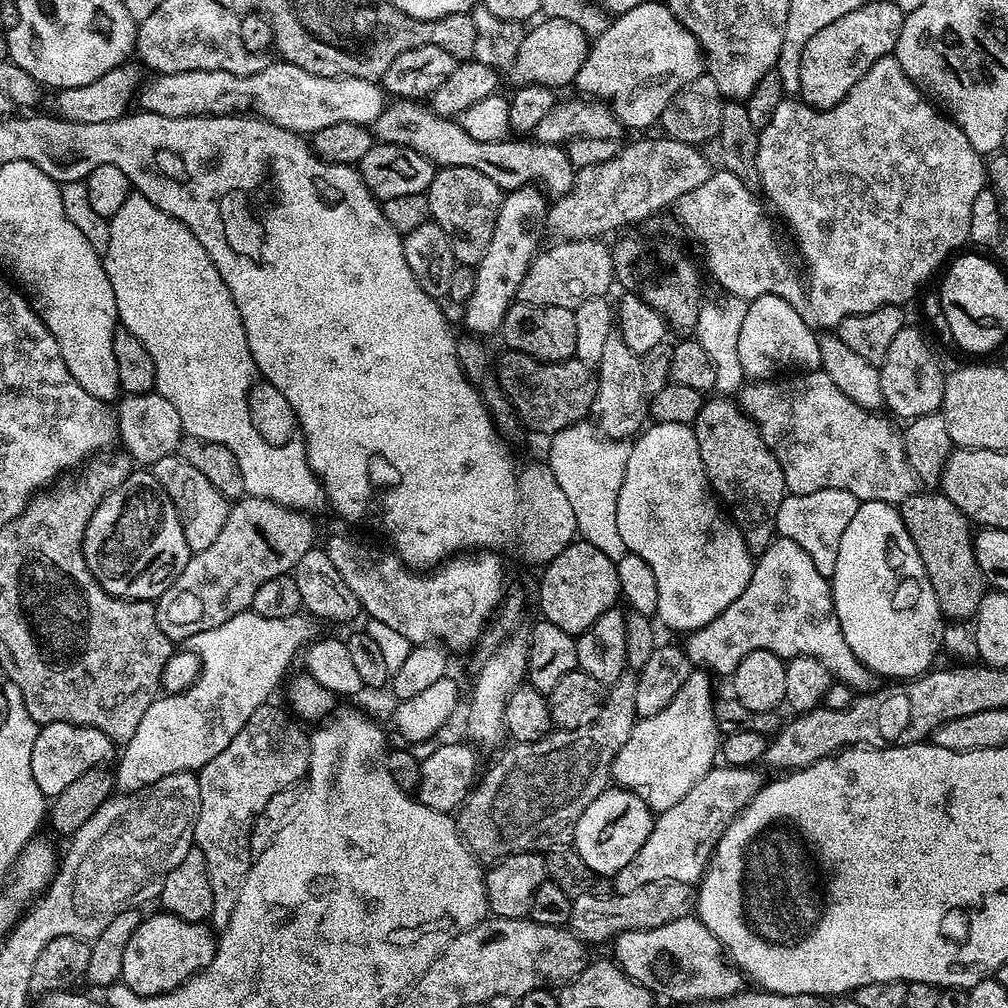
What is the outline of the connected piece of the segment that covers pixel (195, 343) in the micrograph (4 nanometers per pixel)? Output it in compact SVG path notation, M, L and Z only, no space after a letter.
M135 190L128 195L126 202L122 202L118 214L111 216L108 225L110 246L106 246L102 259L110 286L114 286L116 315L122 327L134 334L134 338L146 346L150 358L154 358L155 391L178 410L185 433L226 446L242 470L242 482L248 496L257 496L287 508L312 510L308 508L322 500L324 486L310 466L308 449L300 442L270 446L270 442L254 430L254 422L250 422L248 391L257 375L256 363L246 342L246 330L238 306L234 306L226 282L222 282L222 274L218 274L214 262L210 262L210 254L202 250L202 242L198 242L178 218L166 214L166 210L158 210L150 198Z

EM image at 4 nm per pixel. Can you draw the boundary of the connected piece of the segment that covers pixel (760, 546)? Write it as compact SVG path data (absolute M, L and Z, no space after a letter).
M729 397L707 399L693 428L713 491L727 506L730 518L743 534L749 551L756 554L763 552L775 539L778 510L787 493L785 475L777 456L769 450L756 421L745 415L743 409Z

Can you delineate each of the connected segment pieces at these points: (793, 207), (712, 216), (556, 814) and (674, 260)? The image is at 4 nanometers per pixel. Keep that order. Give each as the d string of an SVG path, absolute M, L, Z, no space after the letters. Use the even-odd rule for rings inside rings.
M895 55L883 56L854 82L854 86L833 108L818 109L805 104L799 98L785 98L774 110L774 118L765 128L759 129L758 150L756 151L756 174L759 187L764 187L768 200L784 215L786 223L796 235L796 244L812 271L812 285L806 288L806 304L812 307L811 319L821 329L835 330L842 318L854 314L866 314L884 304L907 305L907 300L921 291L920 283L939 266L943 265L968 240L970 230L970 210L974 210L974 198L986 186L986 160L981 153L970 146L970 140L962 134L957 124L953 124L943 111L937 110L925 98L917 85L902 70Z
M722 168L713 171L713 174L692 190L684 194L674 205L675 212L687 230L698 240L706 254L706 264L712 276L718 283L724 284L725 293L733 297L740 297L744 301L751 302L757 296L781 296L790 306L800 308L802 304L802 284L796 278L796 272L788 265L786 257L780 253L776 240L772 237L772 224L764 217L764 212L759 202L752 196L753 189L742 183L736 175Z
M625 670L622 675L615 680L612 685L609 685L607 692L605 693L604 703L601 705L599 711L596 712L596 716L586 724L586 726L578 726L574 730L565 732L563 730L552 730L547 736L543 736L538 741L532 741L529 744L513 743L512 748L508 748L501 754L500 760L496 760L488 768L488 773L479 777L478 783L473 787L472 791L468 793L463 804L458 809L458 815L455 817L457 828L460 829L460 837L463 838L464 843L467 844L468 849L472 852L472 855L481 862L495 862L504 859L509 856L511 852L538 852L545 853L549 848L554 848L565 843L564 840L573 835L578 818L582 814L583 810L586 810L586 806L593 801L593 798L600 792L603 792L609 787L612 764L614 758L617 757L618 752L622 746L626 744L627 738L630 736L630 730L636 721L636 702L637 702L637 675L630 671Z
M624 236L610 248L612 254L612 274L617 285L624 287L623 291L628 294L635 294L646 302L657 314L664 319L665 325L680 334L695 333L698 322L699 310L702 305L700 298L700 276L696 273L696 268L675 248L672 244L663 244L660 240L643 240L640 236ZM648 280L656 283L656 289L648 292Z

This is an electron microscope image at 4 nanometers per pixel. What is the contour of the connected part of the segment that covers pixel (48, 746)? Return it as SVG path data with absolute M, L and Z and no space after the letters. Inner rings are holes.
M70 722L45 724L34 738L34 751L30 753L30 770L34 774L34 782L38 782L38 790L42 790L45 798L62 794L62 790L66 790L70 782L82 778L82 774L86 774L91 768L101 767L112 748L114 742L109 736L102 734L102 730Z

